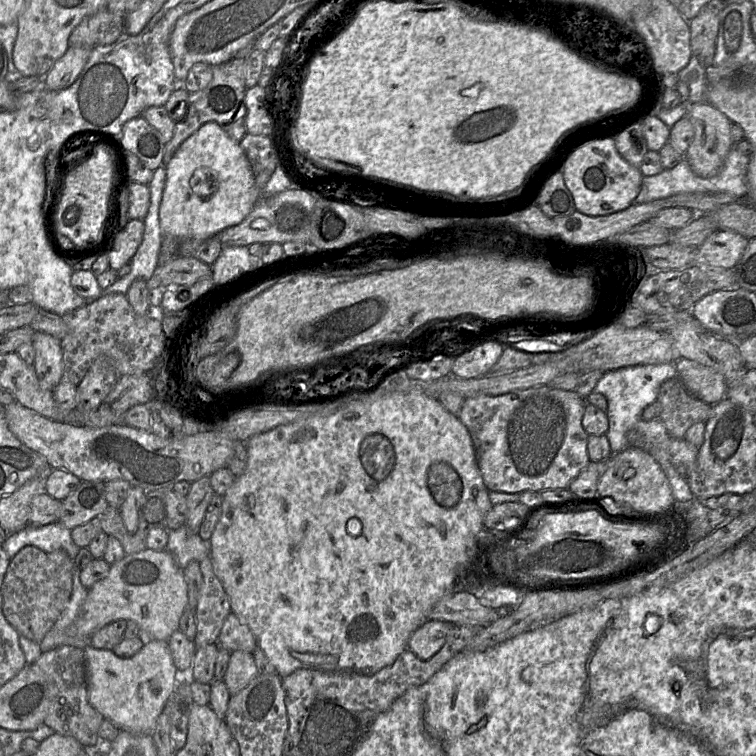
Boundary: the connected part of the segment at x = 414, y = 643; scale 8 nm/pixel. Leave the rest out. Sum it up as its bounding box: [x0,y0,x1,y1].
[407,621,453,660]

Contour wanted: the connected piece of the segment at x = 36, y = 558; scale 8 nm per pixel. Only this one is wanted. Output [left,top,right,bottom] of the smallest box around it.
[2,546,74,643]

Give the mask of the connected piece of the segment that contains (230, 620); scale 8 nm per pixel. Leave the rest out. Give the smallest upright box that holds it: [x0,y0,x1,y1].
[216,612,257,653]

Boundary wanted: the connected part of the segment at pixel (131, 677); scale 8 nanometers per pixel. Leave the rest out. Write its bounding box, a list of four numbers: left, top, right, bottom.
[84,640,180,734]

